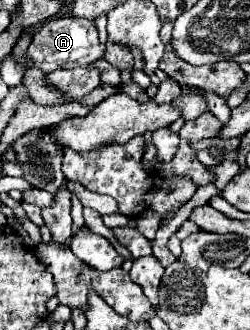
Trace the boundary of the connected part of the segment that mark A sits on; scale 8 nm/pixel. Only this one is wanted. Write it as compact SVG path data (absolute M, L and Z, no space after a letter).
M59 16L45 20L33 35L33 42L29 44L29 60L41 68L43 72L53 72L57 68L77 68L97 62L105 56L105 46L99 42L97 28L91 20L75 18L75 16Z

